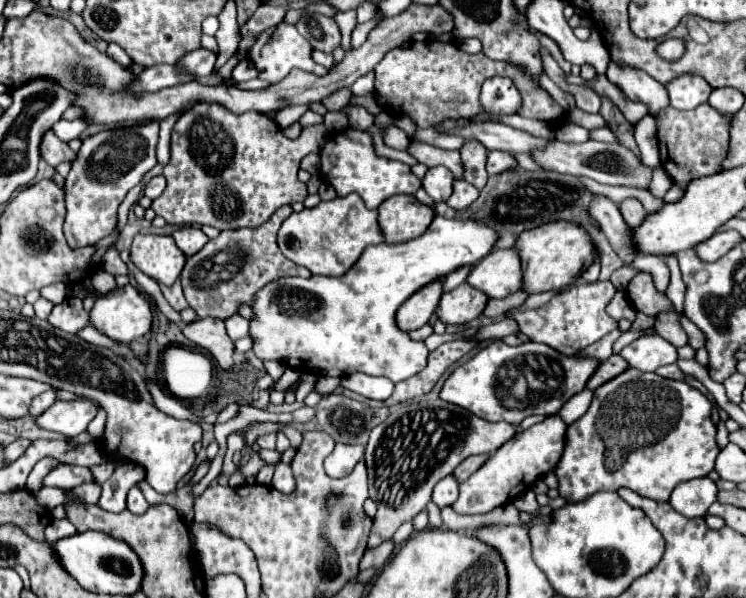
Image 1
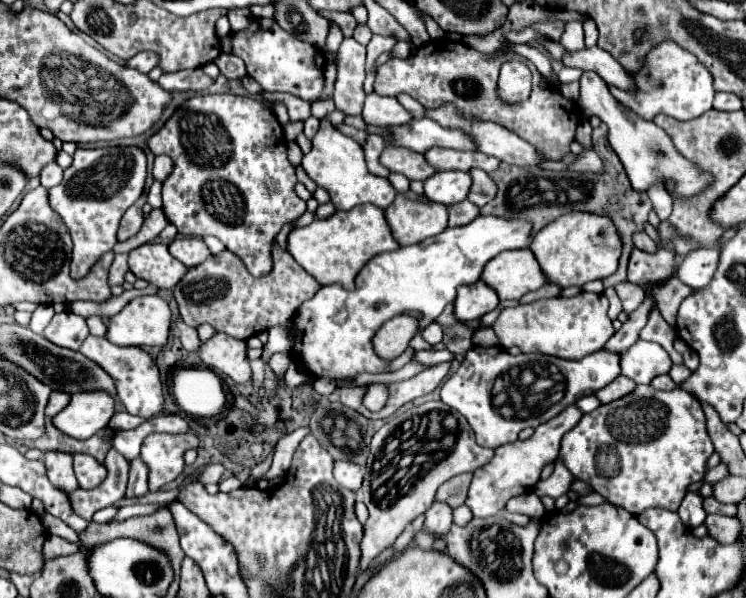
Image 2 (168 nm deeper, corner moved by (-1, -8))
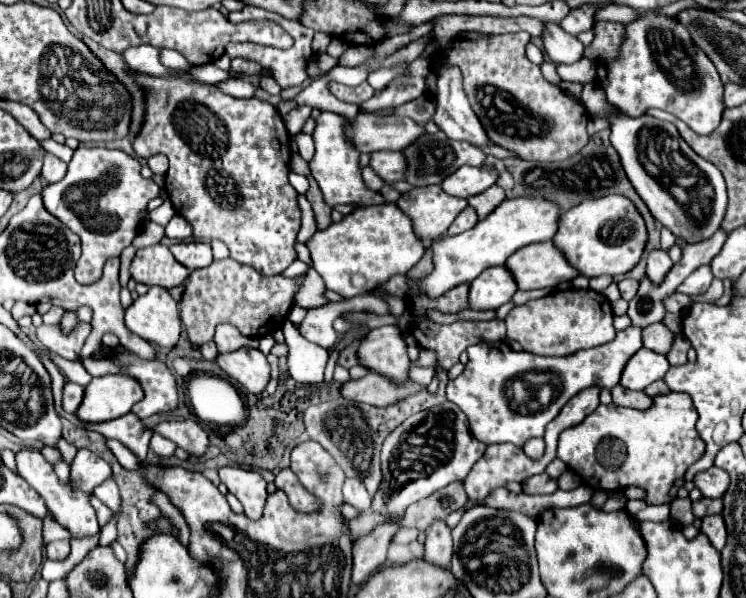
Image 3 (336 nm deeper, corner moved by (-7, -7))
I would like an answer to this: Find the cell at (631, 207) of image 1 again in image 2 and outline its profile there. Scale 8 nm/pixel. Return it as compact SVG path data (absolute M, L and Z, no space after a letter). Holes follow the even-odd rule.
M636 233L634 235L634 245L636 245L636 249L646 251L646 253L656 253L658 251L658 243L654 239L650 239L646 233Z

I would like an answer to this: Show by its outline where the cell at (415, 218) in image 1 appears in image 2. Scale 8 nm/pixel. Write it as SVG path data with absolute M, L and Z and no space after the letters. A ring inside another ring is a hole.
M406 191L396 195L386 209L386 219L400 245L414 245L448 227L448 207Z

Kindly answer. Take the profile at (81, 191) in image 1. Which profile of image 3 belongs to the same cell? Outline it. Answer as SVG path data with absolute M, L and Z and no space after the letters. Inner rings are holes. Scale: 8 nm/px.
M80 146L68 164L68 174L42 190L46 210L60 218L82 240L82 256L76 264L76 280L80 284L100 280L104 262L120 256L138 234L140 210L160 194L160 186L140 176L140 168L140 162L122 150Z

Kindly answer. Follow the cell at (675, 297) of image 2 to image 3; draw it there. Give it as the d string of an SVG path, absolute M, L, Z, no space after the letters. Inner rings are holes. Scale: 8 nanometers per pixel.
M714 278L712 284L708 288L708 291L704 294L700 294L700 296L692 296L692 300L694 302L708 302L713 303L718 300L724 293L724 285L722 282L718 280L718 278Z

